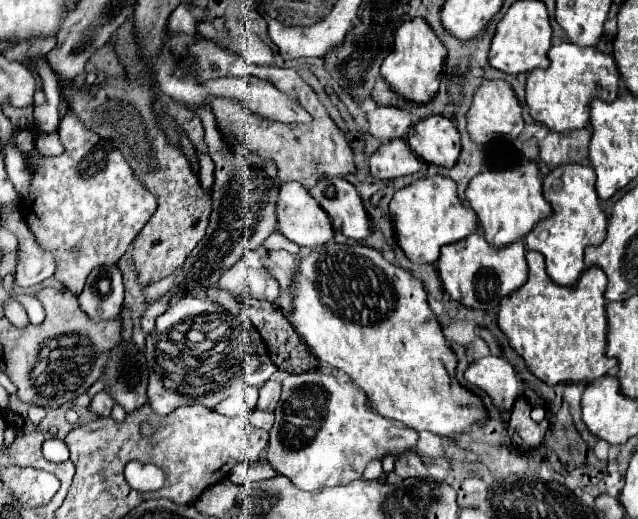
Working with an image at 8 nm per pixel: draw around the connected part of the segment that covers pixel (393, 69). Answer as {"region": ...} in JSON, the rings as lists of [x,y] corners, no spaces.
{"region":[[[415,18],[415,20],[405,22],[397,30],[395,46],[381,64],[381,76],[385,78],[389,88],[395,94],[399,94],[403,100],[407,100],[411,104],[427,104],[433,100],[435,92],[439,90],[445,56],[447,56],[447,50],[441,44],[441,40],[433,34],[431,26],[425,20]]]}

